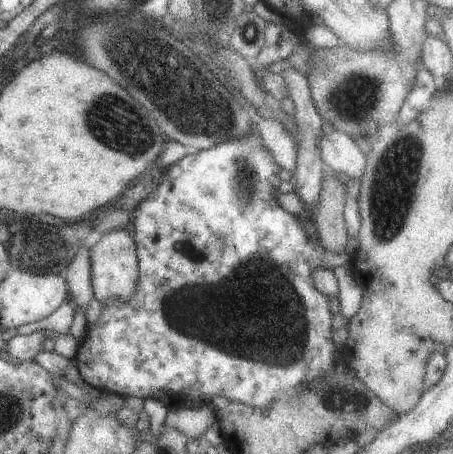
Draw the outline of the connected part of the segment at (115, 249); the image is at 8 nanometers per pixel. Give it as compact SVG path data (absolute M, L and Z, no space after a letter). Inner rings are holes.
M129 227L123 230L110 230L102 234L90 248L89 257L90 285L93 298L101 302L105 299L130 299L137 282L137 259L135 245Z

